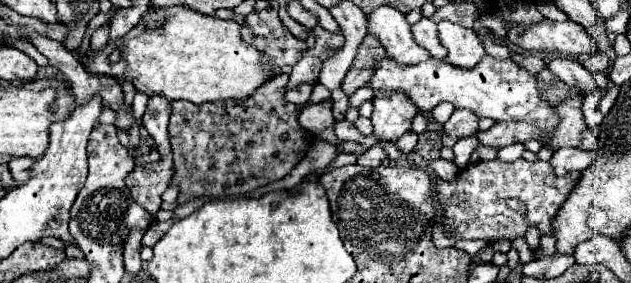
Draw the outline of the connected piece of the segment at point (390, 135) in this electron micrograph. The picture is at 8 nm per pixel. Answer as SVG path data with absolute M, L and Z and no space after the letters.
M379 94L373 98L373 136L379 140L397 140L409 128L417 108L407 102L407 94Z

